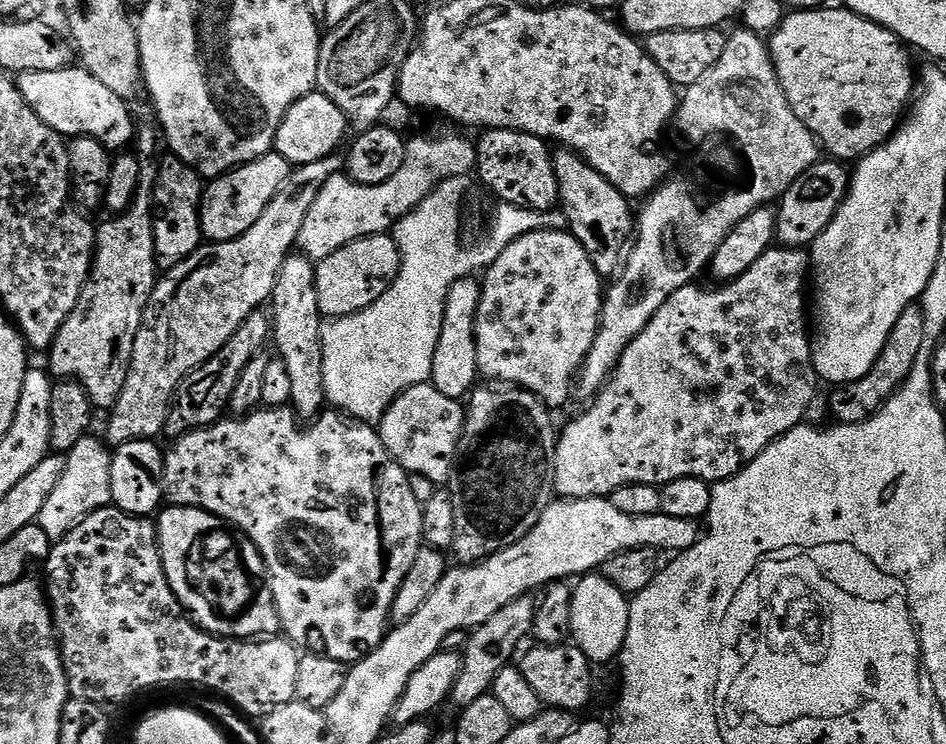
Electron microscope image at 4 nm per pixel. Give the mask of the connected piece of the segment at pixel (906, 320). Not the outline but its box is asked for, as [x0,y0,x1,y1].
[828,306,924,424]

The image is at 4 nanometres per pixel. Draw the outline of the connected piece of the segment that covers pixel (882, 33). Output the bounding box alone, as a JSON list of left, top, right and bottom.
[770,6,918,162]

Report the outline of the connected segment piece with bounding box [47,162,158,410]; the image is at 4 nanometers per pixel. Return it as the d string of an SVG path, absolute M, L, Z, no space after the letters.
M140 165L140 191L132 205L119 213L116 220L102 223L96 230L96 255L92 257L92 272L84 283L82 294L78 298L78 306L62 322L62 328L54 338L52 347L47 353L51 375L56 378L67 378L81 384L86 394L92 400L93 409L111 410L122 394L122 386L126 386L126 374L132 369L132 355L134 354L134 338L138 338L138 330L142 326L144 311L148 301L152 299L152 292L158 283L158 261L156 258L156 243L152 233L154 219L153 189L156 187L157 165Z

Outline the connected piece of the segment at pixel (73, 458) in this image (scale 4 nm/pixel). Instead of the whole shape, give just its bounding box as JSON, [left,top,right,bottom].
[39,434,112,542]

